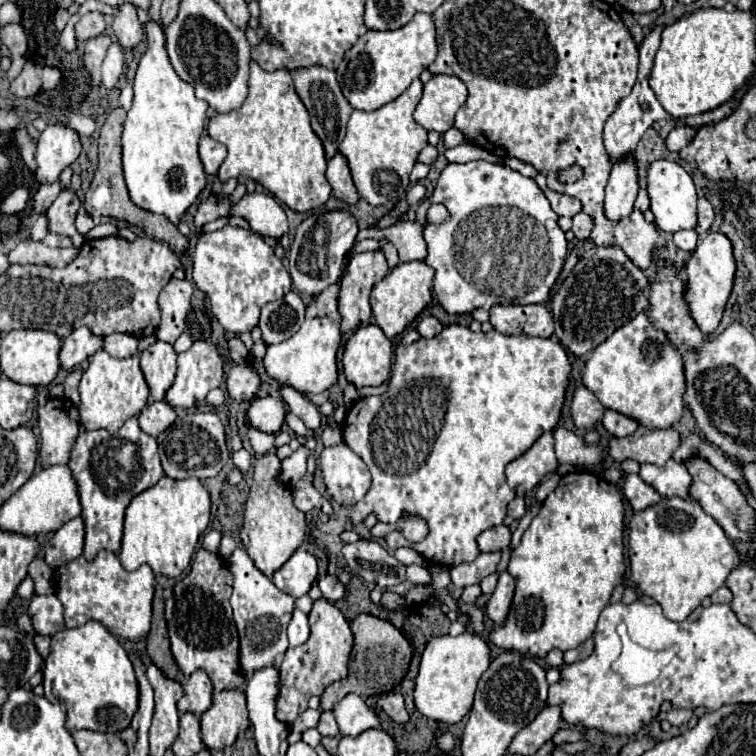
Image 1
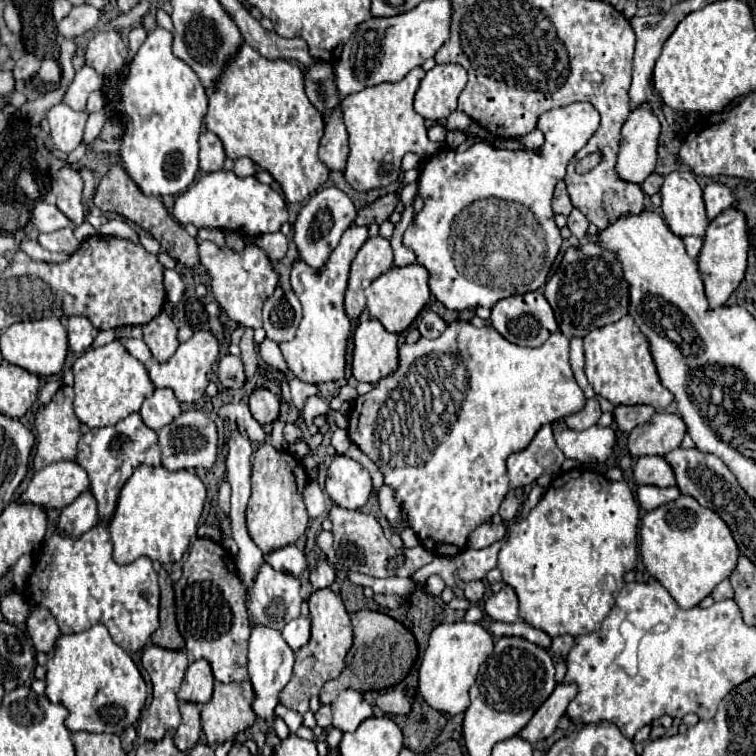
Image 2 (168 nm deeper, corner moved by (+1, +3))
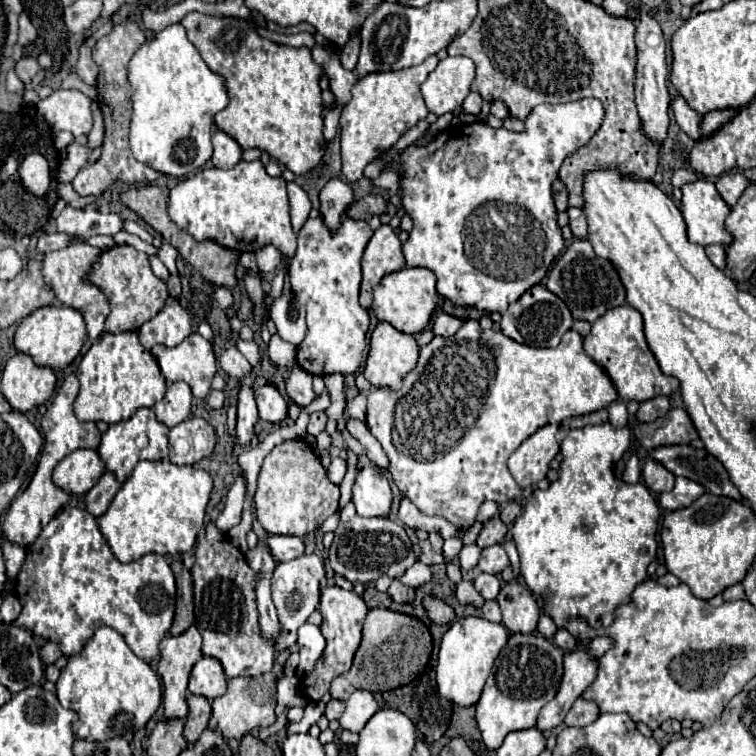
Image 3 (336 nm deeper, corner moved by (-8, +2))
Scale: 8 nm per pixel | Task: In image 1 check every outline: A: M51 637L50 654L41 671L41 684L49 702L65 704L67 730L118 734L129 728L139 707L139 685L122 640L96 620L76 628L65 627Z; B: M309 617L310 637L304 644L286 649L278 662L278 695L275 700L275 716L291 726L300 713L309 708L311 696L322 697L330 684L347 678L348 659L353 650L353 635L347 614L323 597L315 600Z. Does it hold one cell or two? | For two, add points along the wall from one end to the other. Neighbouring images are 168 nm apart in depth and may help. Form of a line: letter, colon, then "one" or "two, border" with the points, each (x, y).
A: one
B: one

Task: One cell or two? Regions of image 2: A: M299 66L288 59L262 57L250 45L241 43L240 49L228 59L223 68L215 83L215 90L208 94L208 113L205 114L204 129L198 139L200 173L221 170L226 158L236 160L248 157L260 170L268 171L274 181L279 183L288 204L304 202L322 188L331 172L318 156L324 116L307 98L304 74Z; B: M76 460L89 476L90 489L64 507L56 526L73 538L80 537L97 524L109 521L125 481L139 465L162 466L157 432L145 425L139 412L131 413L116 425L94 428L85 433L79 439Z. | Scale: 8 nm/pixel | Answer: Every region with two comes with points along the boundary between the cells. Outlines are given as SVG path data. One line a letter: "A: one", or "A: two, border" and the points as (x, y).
A: two, border (204, 129), (210, 130), (220, 140), (226, 157)
B: two, border (90, 489), (90, 493), (96, 500), (100, 523)

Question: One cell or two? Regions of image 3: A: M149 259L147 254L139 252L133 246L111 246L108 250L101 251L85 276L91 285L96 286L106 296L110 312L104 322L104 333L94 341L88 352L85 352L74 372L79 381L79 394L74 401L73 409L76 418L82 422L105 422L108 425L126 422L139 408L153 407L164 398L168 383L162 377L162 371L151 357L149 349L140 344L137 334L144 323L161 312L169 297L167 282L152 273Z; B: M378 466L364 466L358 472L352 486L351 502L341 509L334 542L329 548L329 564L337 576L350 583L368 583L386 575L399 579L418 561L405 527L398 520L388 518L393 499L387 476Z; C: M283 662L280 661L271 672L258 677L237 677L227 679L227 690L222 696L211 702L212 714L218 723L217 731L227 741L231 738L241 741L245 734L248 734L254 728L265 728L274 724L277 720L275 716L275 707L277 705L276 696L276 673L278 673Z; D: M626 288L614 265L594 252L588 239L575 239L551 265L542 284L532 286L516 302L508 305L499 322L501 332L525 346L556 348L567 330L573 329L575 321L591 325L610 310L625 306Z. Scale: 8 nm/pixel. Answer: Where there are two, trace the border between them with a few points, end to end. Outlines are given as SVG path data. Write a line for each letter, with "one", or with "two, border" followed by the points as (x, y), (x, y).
A: two, border (136, 331), (127, 330), (117, 333), (106, 331), (104, 333)
B: two, border (351, 501), (355, 510), (360, 515), (387, 517)
C: one
D: two, border (544, 282), (545, 286), (563, 302), (575, 320)

